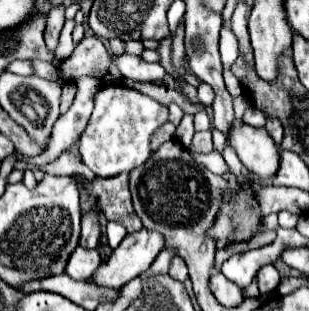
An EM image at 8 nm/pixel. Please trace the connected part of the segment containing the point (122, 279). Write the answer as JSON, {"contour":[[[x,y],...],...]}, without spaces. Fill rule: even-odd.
{"contour":[[[142,228],[136,234],[128,234],[122,244],[112,252],[112,258],[108,258],[90,276],[90,282],[96,286],[120,290],[132,278],[144,274],[162,248],[164,240],[158,232],[154,234]]]}

